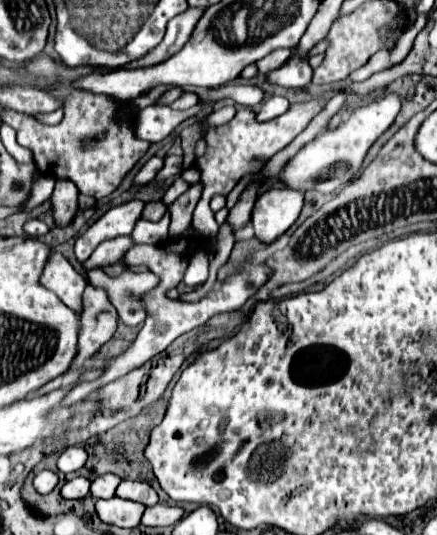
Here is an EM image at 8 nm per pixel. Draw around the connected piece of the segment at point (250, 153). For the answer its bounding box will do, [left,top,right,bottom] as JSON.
[192,99,328,237]

